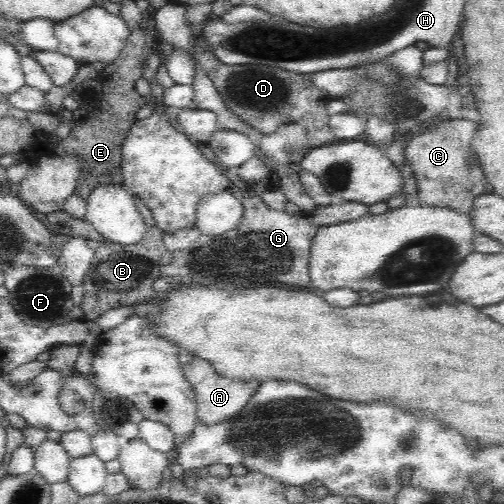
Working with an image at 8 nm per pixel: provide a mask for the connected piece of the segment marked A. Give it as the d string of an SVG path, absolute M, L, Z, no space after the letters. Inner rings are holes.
M194 356L190 362L183 364L184 376L190 382L194 389L195 399L197 402L196 416L198 422L211 425L221 420L229 419L234 416L241 408L244 408L246 402L252 398L252 394L258 388L258 380L250 378L250 380L234 380L234 378L220 376L208 360L202 360L198 356Z

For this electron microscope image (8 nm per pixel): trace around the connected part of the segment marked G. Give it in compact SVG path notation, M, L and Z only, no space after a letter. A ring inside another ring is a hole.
M250 196L241 198L243 204L243 216L238 224L228 232L218 236L201 233L198 240L186 249L177 251L166 251L161 258L160 268L164 277L188 276L192 278L192 288L196 286L210 286L210 288L226 288L222 284L234 284L234 288L250 288L250 286L264 286L272 284L272 278L276 282L284 282L290 286L308 286L310 284L309 274L309 252L310 242L314 238L318 226L312 224L307 215L293 217L285 211L272 210L261 199L261 196Z

